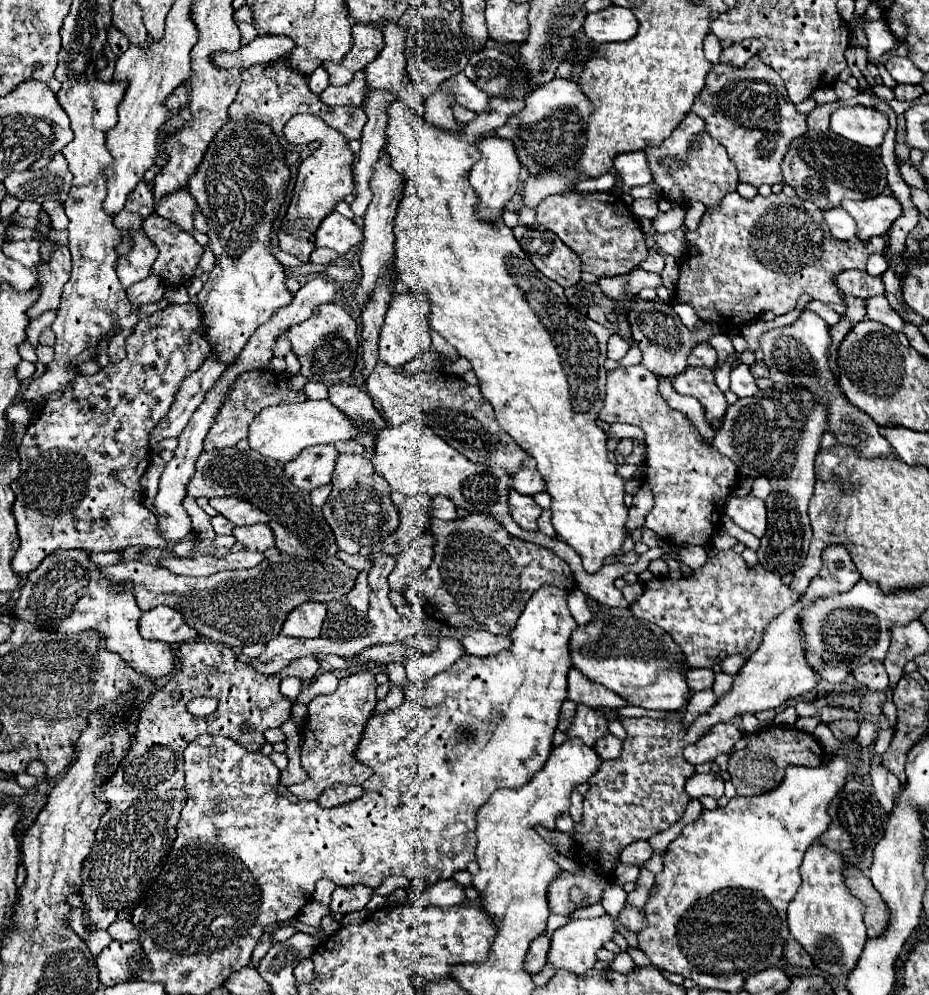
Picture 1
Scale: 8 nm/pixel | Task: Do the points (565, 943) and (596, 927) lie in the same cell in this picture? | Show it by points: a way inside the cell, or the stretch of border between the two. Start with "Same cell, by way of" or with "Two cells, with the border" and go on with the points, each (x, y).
Same cell, by way of (589, 940)

